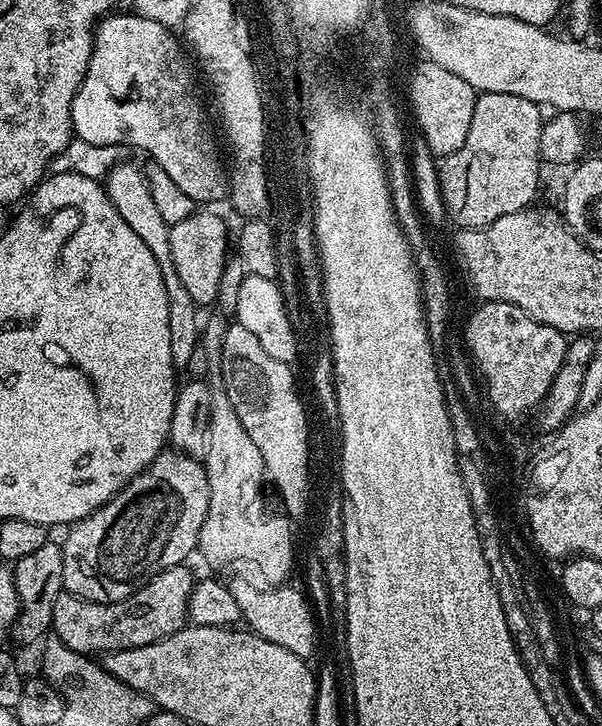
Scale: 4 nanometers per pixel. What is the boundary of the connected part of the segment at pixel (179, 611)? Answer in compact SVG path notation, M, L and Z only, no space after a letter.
M179 564L159 572L148 584L144 584L130 598L113 604L99 604L93 600L84 600L72 592L61 591L54 602L51 631L72 652L85 654L103 654L114 650L130 650L134 646L146 646L150 642L165 640L170 634L180 631L188 620L188 599L192 593L194 575L188 566Z

